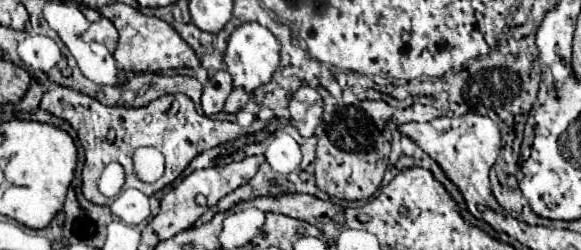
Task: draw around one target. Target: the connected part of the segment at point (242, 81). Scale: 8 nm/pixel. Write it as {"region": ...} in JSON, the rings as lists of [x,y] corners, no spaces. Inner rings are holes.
{"region":[[[257,22],[241,24],[231,34],[227,52],[225,52],[225,68],[233,76],[233,86],[241,86],[241,88],[245,88],[245,92],[253,92],[255,88],[267,84],[279,66],[279,50],[281,50],[281,46],[269,28],[265,28]]]}

